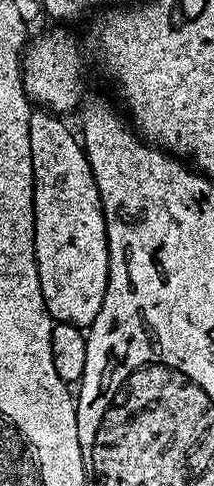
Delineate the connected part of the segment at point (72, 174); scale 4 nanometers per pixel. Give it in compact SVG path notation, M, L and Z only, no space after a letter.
M34 110L30 114L30 149L34 171L34 257L38 263L40 290L51 320L59 324L74 324L86 330L96 314L100 314L100 306L104 302L110 255L96 178L79 137L75 133L73 136L62 120L65 119L61 115L49 110Z

